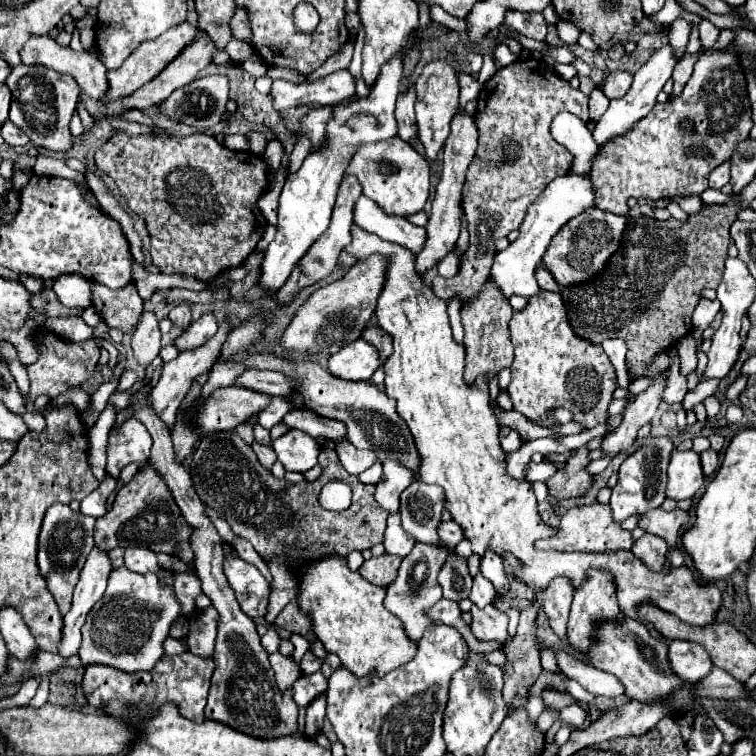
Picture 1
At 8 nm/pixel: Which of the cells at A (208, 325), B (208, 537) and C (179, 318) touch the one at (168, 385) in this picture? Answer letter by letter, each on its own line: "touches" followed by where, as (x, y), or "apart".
A: touches (204, 342)
B: touches (157, 412)
C: apart

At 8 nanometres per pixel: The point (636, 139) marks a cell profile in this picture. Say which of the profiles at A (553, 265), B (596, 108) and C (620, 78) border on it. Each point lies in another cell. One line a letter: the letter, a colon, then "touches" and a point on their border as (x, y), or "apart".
A: touches (610, 211)
B: apart
C: apart

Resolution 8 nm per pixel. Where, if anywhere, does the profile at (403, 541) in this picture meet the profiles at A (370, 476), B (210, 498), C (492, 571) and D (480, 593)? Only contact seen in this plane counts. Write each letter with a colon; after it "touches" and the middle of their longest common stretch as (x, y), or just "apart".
A: apart
B: touches (385, 528)
C: apart
D: apart

